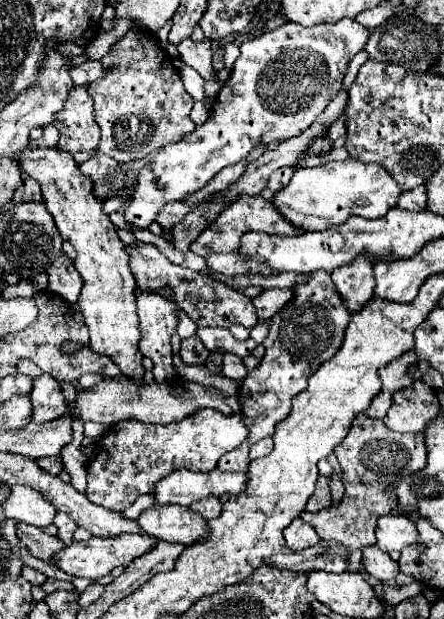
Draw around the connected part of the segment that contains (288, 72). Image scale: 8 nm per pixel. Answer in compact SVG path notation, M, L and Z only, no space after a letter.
M340 19L338 23L316 25L316 27L302 27L298 23L284 23L274 31L268 31L256 39L250 39L240 45L240 57L234 63L230 79L218 91L216 101L212 103L212 111L206 123L198 125L194 133L184 137L184 141L168 143L164 149L156 151L150 161L140 169L136 177L136 189L132 193L130 205L124 211L126 221L138 227L148 227L156 213L168 201L184 201L198 189L206 187L208 181L220 173L224 167L236 165L242 159L264 145L282 143L290 137L300 135L306 127L316 121L322 109L336 97L342 87L344 75L348 71L350 59L364 49L370 33L366 27L356 23L354 19Z

